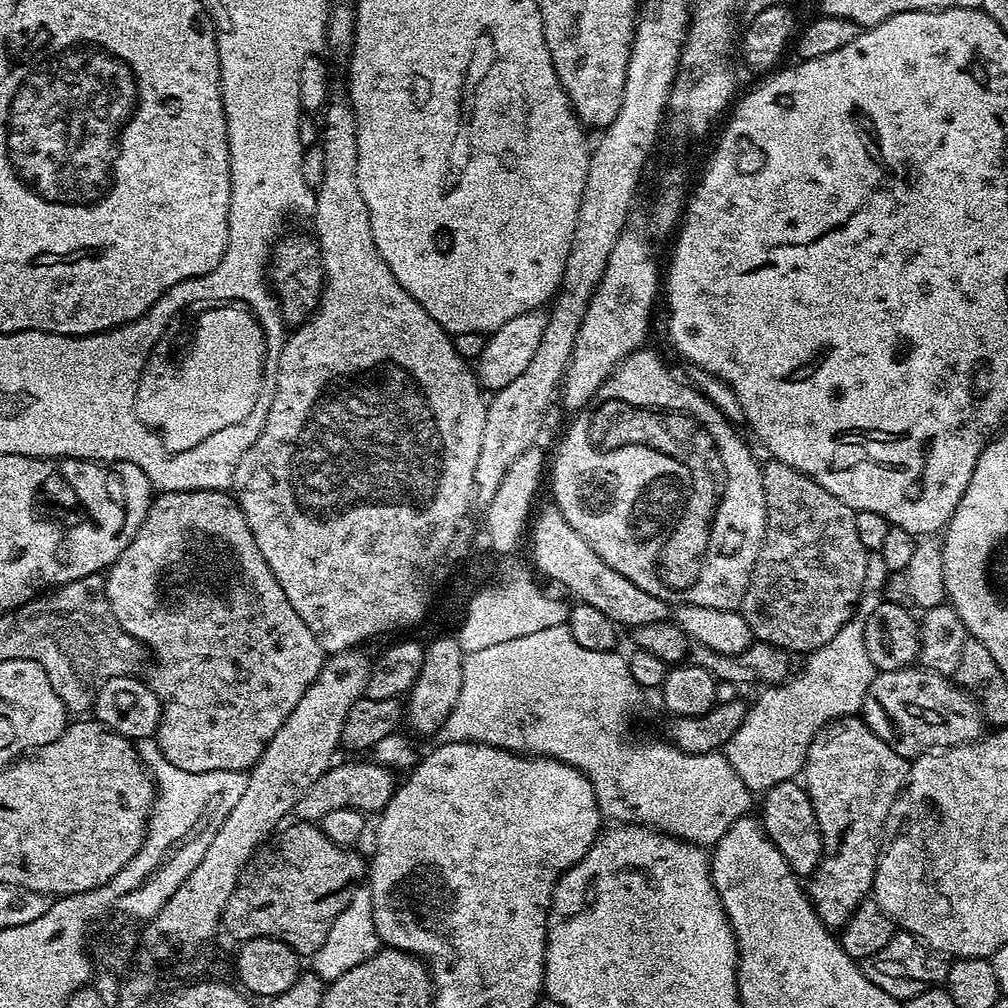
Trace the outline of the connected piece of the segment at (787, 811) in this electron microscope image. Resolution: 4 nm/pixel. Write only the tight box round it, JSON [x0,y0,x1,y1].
[758,779,824,877]

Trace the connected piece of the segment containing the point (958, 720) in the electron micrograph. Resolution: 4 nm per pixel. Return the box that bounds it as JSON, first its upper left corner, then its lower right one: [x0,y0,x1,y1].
[862,666,986,758]

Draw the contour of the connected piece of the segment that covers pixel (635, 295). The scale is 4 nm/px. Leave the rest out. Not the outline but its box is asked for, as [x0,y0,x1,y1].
[562,234,662,410]

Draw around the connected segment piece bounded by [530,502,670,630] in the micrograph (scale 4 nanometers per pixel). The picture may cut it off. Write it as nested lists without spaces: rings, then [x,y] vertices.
[[[548,502],[548,505],[539,512],[540,509],[530,520],[530,540],[532,536],[532,560],[542,575],[557,580],[562,587],[569,588],[576,595],[575,599],[579,603],[589,604],[602,610],[602,614],[606,614],[606,618],[610,618],[613,624],[617,626],[625,624],[628,630],[635,630],[647,623],[662,623],[669,619],[669,601],[658,598],[654,594],[646,594],[646,590],[634,586],[634,582],[630,582],[630,578],[622,578],[622,574],[618,574],[618,570],[606,566],[606,562],[602,562],[602,558],[598,558],[598,554],[594,554],[594,550],[586,542],[586,538],[582,538],[582,534],[578,534],[574,530],[574,526],[570,526],[570,522],[566,522],[562,510],[556,507],[555,503]]]

